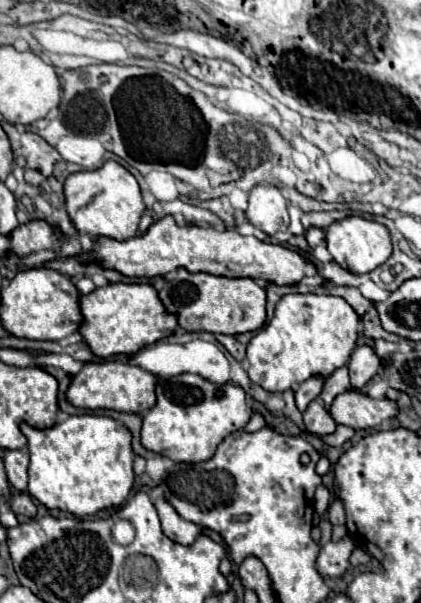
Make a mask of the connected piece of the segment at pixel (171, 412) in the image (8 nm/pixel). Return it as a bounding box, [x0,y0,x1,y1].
[142,373,252,463]

